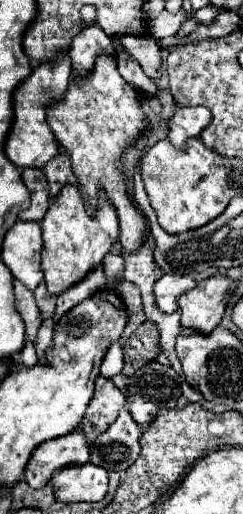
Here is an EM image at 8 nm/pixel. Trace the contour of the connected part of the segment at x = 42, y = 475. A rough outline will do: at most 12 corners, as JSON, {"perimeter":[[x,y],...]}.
{"perimeter":[[77,428],[39,444],[25,466],[31,488],[53,470],[89,462],[89,442]]}

